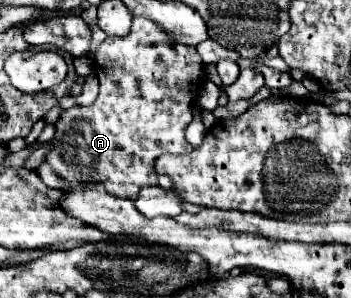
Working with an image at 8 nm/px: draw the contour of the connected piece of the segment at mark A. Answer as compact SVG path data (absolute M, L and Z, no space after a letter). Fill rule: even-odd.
M134 17L130 35L122 39L106 37L92 67L100 81L96 101L90 107L62 111L54 123L56 133L50 151L36 173L50 189L66 191L70 185L76 189L100 183L110 195L136 199L142 187L158 185L154 163L160 155L182 155L194 149L184 139L196 101L188 95L194 95L200 87L204 61L196 47L182 47L150 19Z

